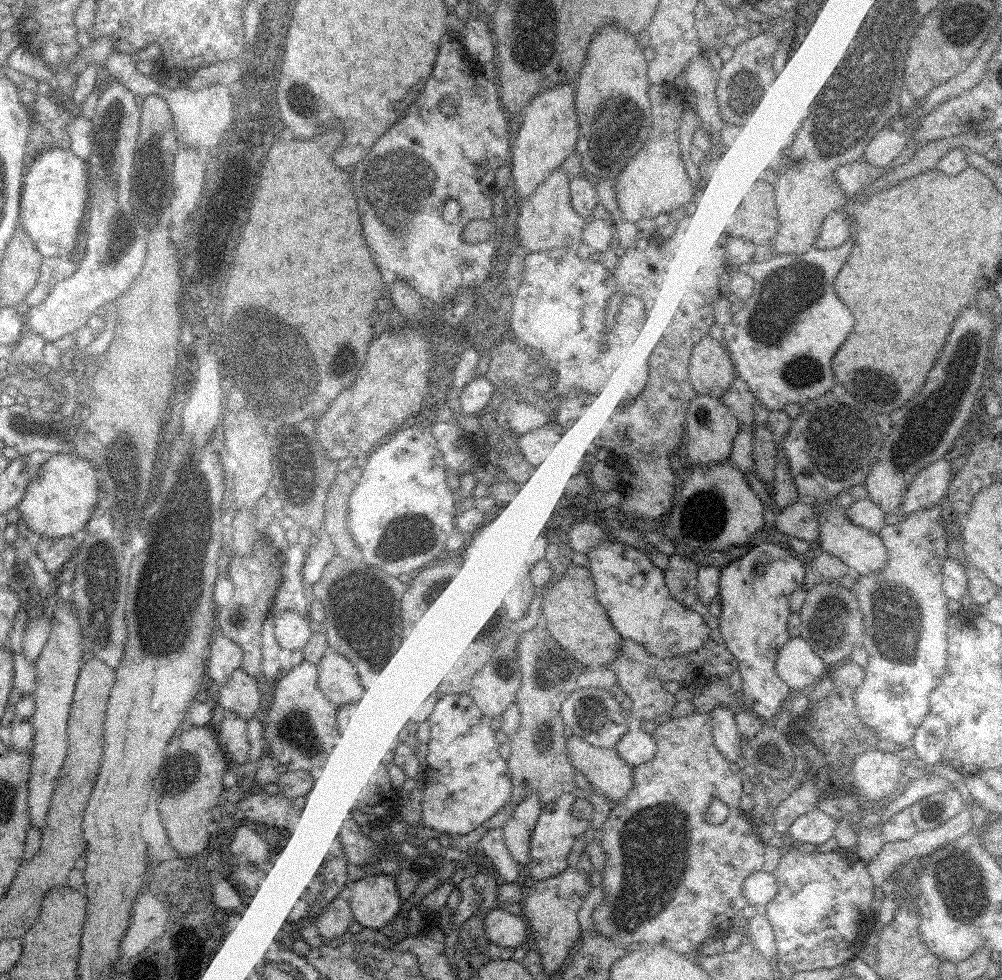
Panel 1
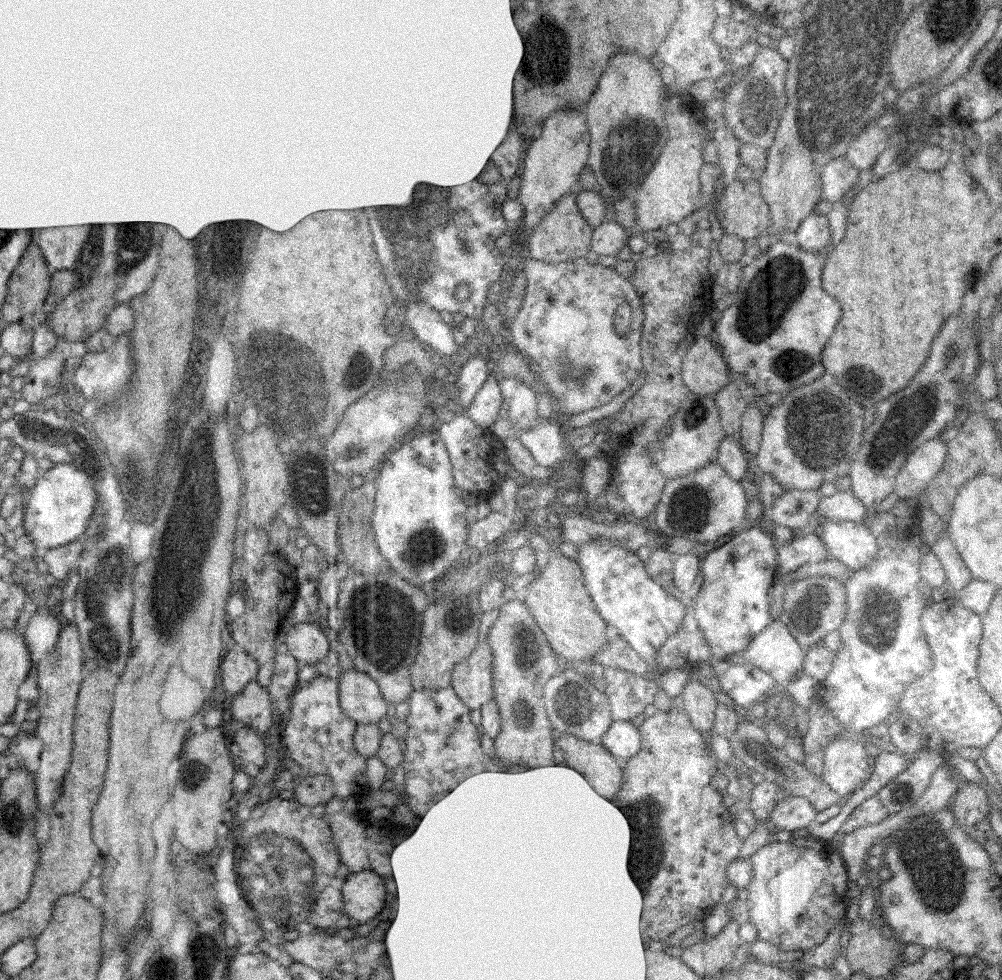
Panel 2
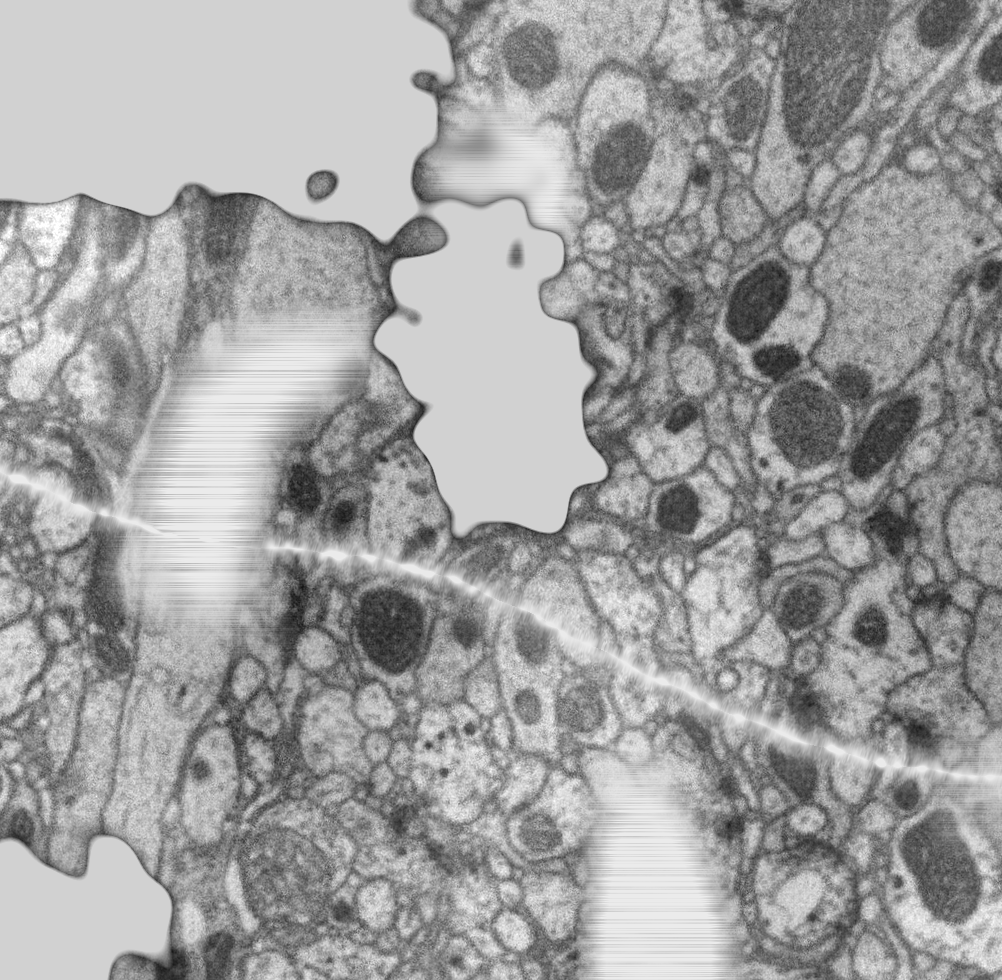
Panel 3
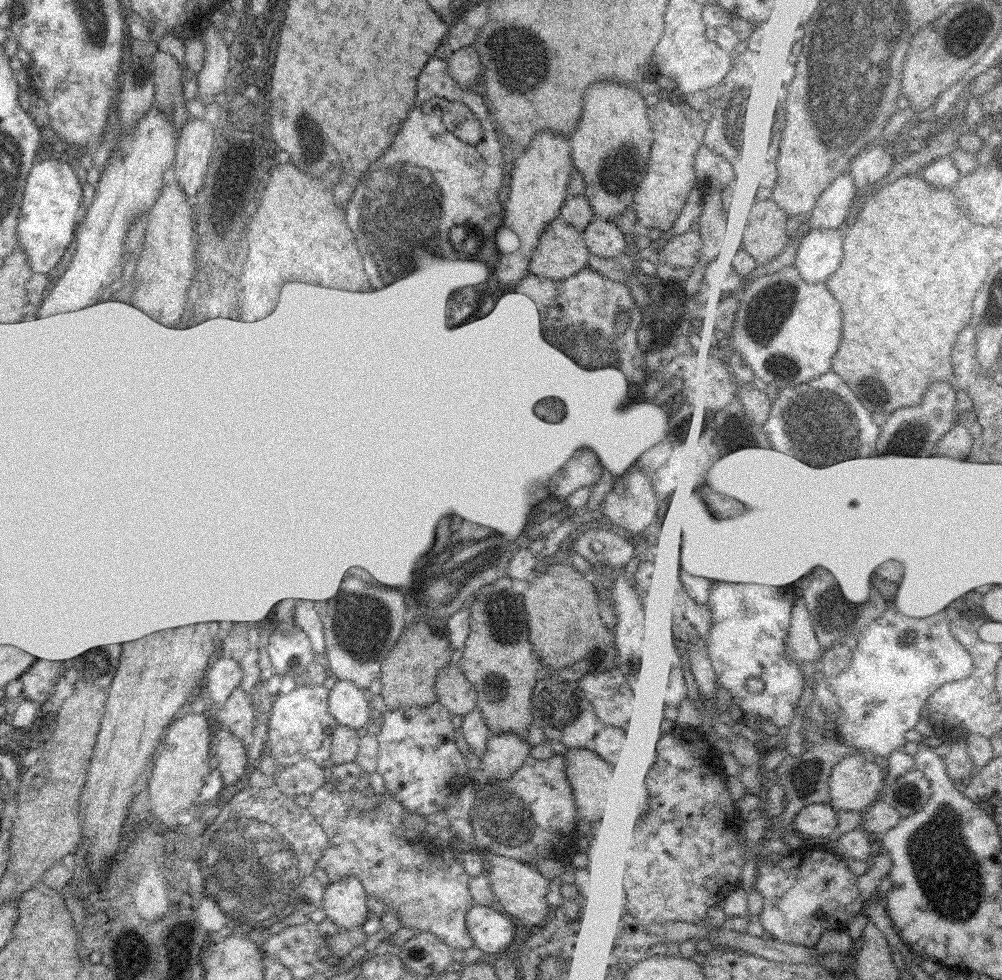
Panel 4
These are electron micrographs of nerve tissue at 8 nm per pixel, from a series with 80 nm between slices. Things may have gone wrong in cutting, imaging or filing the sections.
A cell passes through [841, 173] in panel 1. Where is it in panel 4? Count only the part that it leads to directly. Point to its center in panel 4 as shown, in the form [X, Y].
[832, 210]

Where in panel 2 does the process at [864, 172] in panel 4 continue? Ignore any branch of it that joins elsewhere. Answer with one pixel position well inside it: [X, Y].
[863, 151]

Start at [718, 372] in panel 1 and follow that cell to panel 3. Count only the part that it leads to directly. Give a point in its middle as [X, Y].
[696, 374]

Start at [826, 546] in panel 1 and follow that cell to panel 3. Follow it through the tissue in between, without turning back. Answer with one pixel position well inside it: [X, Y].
[851, 547]

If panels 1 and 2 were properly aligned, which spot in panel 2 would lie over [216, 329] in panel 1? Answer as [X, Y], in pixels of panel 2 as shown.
[229, 337]

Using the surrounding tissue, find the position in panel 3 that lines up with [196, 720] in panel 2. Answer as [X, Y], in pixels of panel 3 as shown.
[206, 723]

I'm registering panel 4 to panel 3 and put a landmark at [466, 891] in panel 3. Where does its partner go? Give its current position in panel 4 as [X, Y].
[435, 884]

